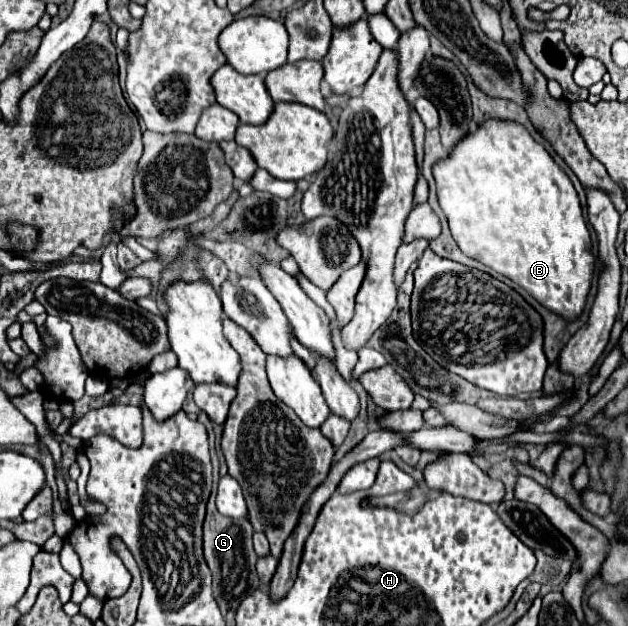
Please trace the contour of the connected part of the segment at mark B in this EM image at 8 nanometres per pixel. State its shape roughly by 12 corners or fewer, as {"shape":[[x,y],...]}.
{"shape":[[521,123],[433,165],[465,255],[565,319],[595,259],[567,173]]}

